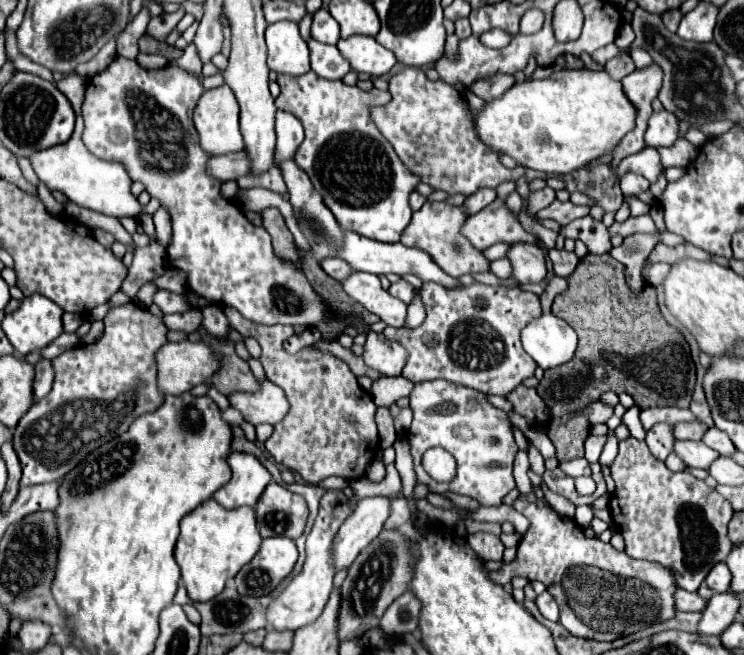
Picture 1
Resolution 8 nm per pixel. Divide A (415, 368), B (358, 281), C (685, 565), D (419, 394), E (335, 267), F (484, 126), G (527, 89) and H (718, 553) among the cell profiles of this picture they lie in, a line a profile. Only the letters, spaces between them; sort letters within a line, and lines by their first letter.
A
B
C H
D
E
F G

